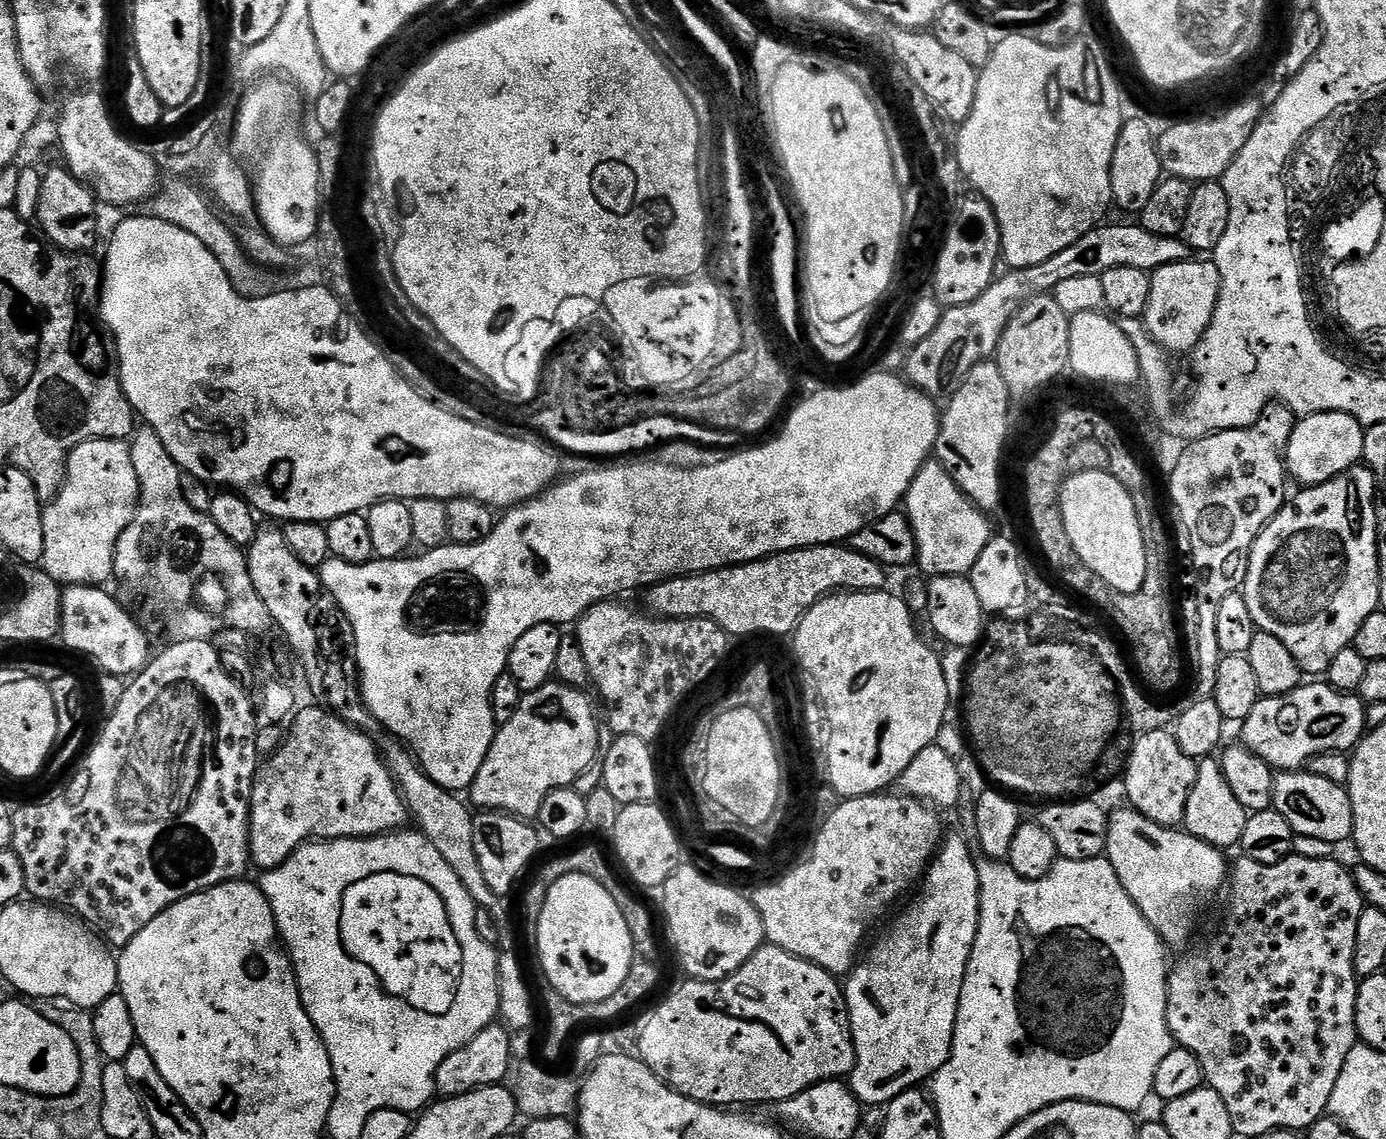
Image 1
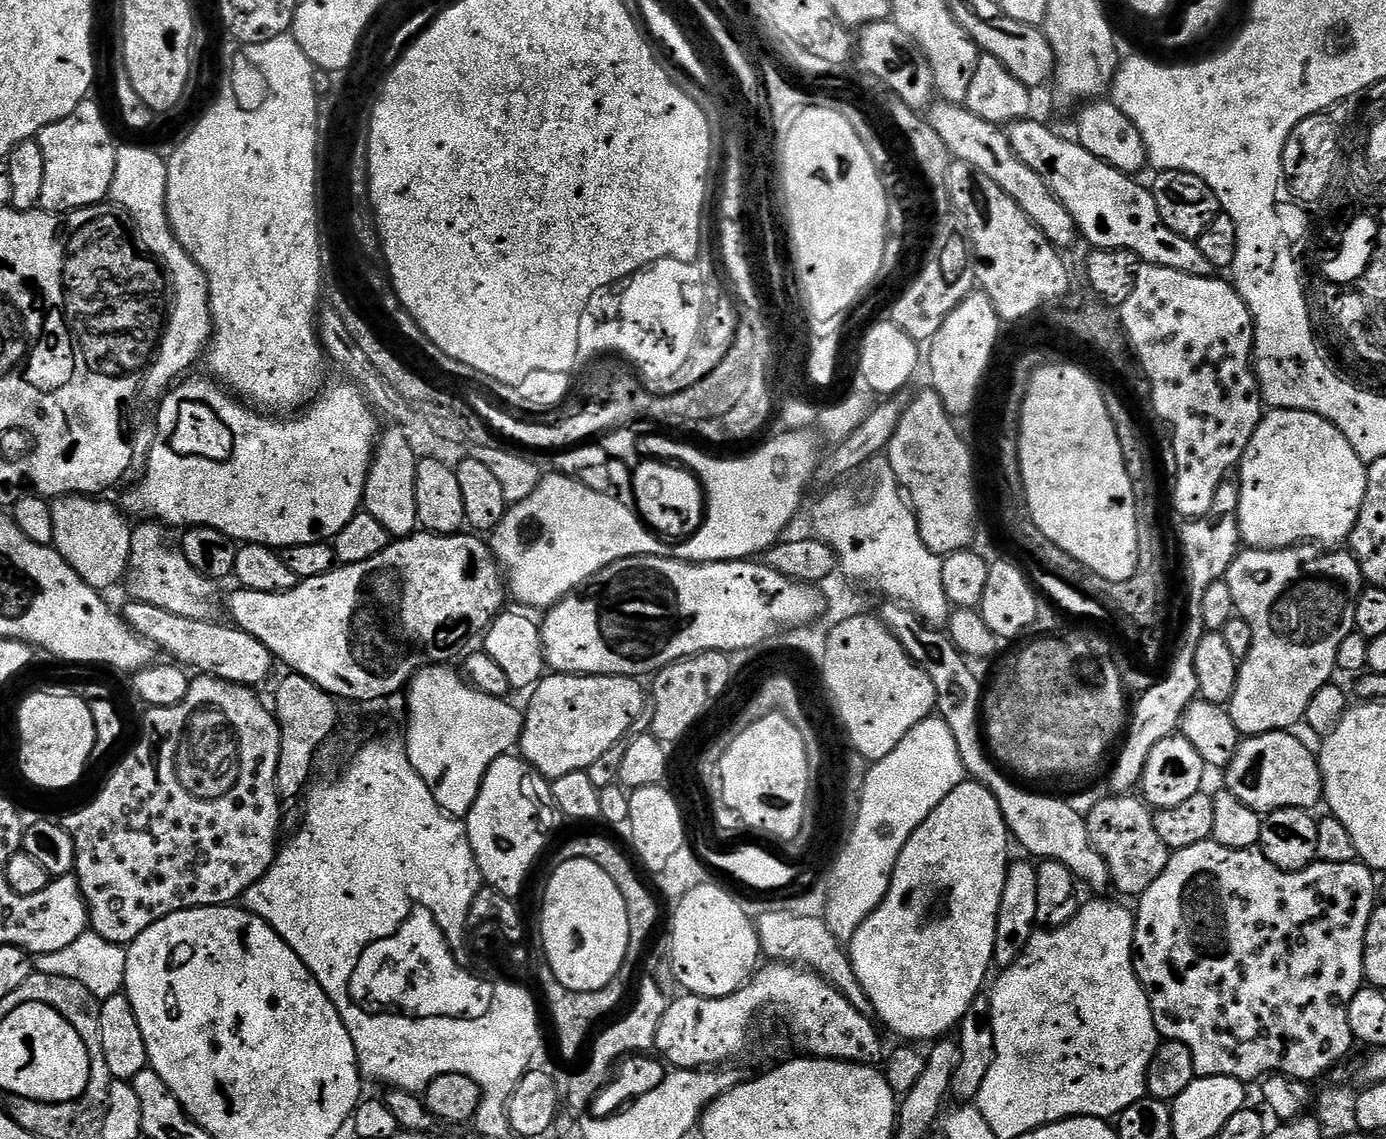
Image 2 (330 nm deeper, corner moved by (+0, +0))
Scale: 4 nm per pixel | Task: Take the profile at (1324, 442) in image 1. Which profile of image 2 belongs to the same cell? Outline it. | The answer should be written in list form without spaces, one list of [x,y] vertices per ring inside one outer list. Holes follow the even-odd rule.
[[[1289,408],[1265,411],[1250,446],[1246,446],[1238,465],[1240,501],[1238,522],[1241,541],[1249,548],[1278,550],[1315,542],[1320,546],[1340,546],[1349,539],[1358,522],[1366,498],[1368,469],[1350,442],[1326,418],[1317,412]]]

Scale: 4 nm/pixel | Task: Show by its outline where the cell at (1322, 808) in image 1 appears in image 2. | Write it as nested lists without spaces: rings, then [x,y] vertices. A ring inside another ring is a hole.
[[[1285,730],[1241,739],[1238,754],[1234,754],[1234,762],[1230,762],[1226,769],[1227,791],[1261,814],[1283,808],[1315,809],[1315,804],[1319,805],[1324,798],[1320,762],[1313,749],[1311,752],[1298,737],[1292,735],[1296,734]]]

